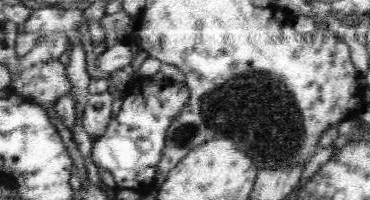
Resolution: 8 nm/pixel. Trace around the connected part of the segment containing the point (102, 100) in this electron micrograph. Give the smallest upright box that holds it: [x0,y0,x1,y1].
[82,92,114,141]

